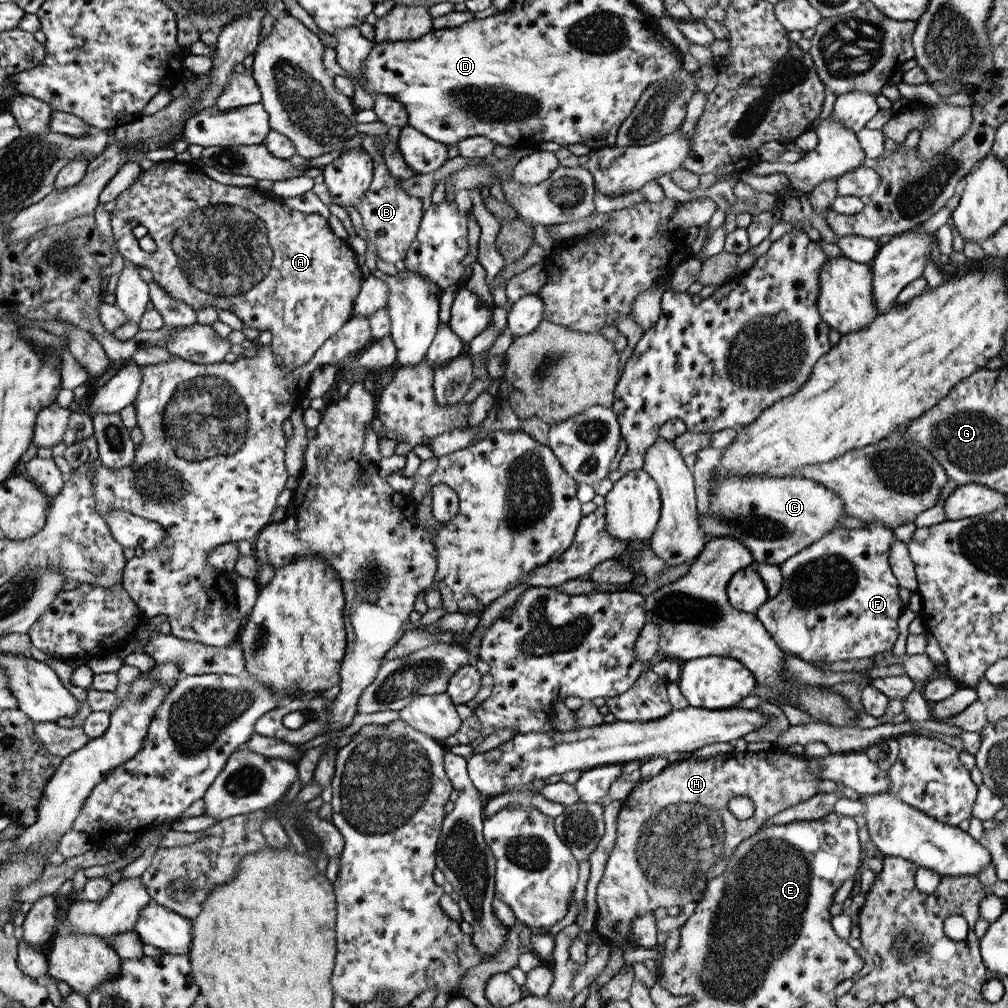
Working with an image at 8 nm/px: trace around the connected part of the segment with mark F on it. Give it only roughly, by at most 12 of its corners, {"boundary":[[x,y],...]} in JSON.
{"boundary":[[880,521],[780,565],[756,611],[808,662],[880,657],[904,610]]}

